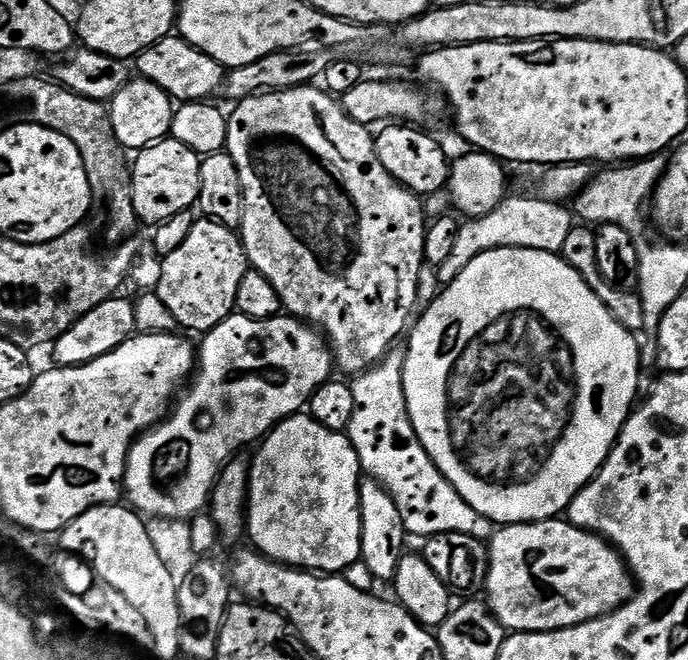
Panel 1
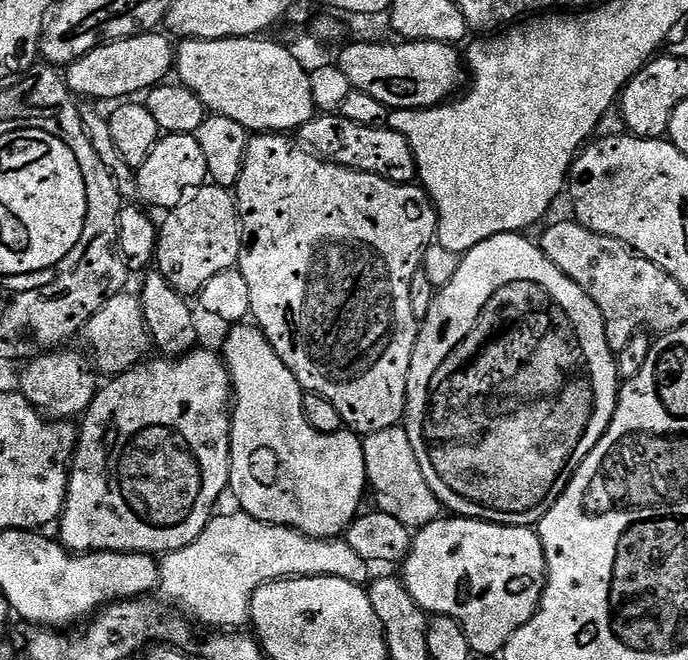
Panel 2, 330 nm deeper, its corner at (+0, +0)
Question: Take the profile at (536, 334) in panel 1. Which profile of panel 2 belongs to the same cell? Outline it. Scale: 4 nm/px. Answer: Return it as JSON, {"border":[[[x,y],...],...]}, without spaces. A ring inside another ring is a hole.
{"border":[[[503,232],[463,253],[458,274],[454,274],[448,285],[437,291],[430,306],[430,314],[426,314],[416,333],[416,345],[408,371],[406,409],[410,446],[414,446],[414,454],[418,454],[418,466],[422,466],[422,475],[441,505],[460,518],[485,520],[488,524],[514,524],[518,528],[539,525],[554,502],[558,502],[580,463],[590,455],[610,426],[622,387],[621,378],[616,372],[616,356],[608,344],[606,326],[598,306],[594,306],[582,286],[566,278],[562,270],[558,270],[558,266],[546,258],[539,243],[532,241],[531,244],[526,237],[519,232]]]}

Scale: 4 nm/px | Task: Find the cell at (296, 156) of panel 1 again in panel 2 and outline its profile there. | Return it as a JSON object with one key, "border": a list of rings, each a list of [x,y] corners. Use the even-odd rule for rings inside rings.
{"border":[[[256,134],[249,139],[246,158],[239,182],[234,189],[236,207],[240,210],[240,259],[238,270],[250,286],[252,303],[251,319],[255,321],[270,346],[286,362],[290,374],[304,389],[305,393],[326,398],[351,431],[361,437],[378,430],[390,430],[405,419],[408,406],[408,371],[410,358],[414,354],[418,322],[414,310],[410,310],[410,282],[414,274],[421,271],[424,252],[437,239],[438,221],[436,205],[433,204],[423,187],[411,184],[395,184],[369,172],[343,168],[315,156],[295,139],[284,134]]]}

